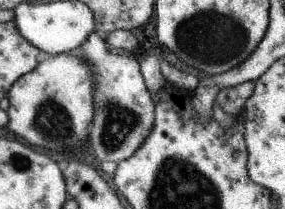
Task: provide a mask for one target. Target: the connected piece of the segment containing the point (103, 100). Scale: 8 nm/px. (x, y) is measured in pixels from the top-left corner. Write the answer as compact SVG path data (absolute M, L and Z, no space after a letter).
M95 31L77 48L79 57L91 67L95 82L94 117L89 127L89 143L98 162L127 160L149 136L155 122L155 105L144 81L140 60L106 49L106 42Z

